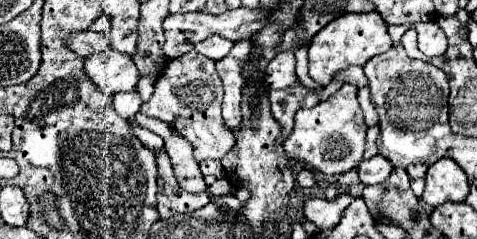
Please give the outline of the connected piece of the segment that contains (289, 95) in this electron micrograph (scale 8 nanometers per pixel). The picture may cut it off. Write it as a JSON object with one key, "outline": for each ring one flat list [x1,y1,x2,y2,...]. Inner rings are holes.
{"outline":[[297,83,283,91,271,91,269,101,271,101,271,115,281,125,281,135,277,143,283,143,293,131,295,113,303,107,315,107,319,103,319,97,305,85]]}

